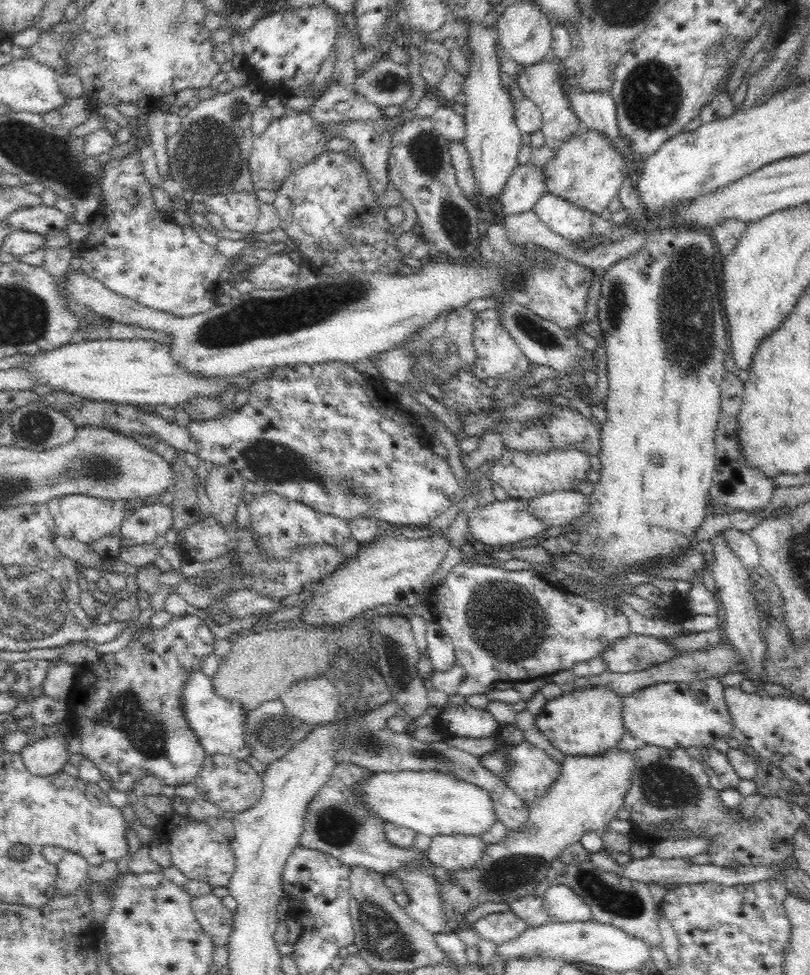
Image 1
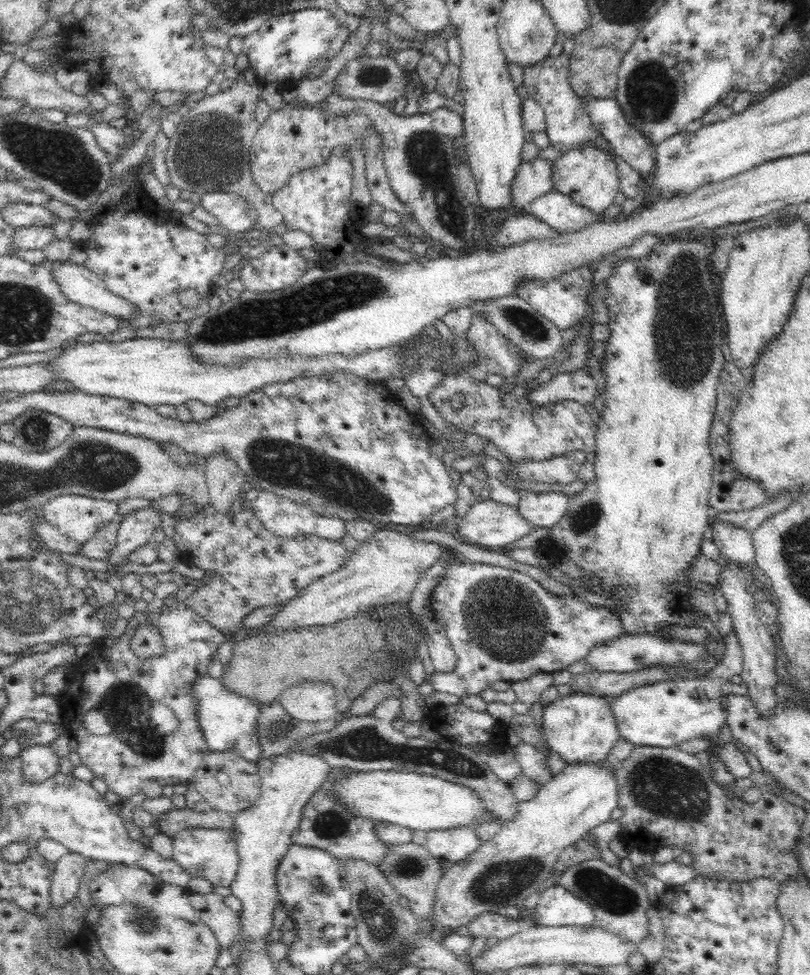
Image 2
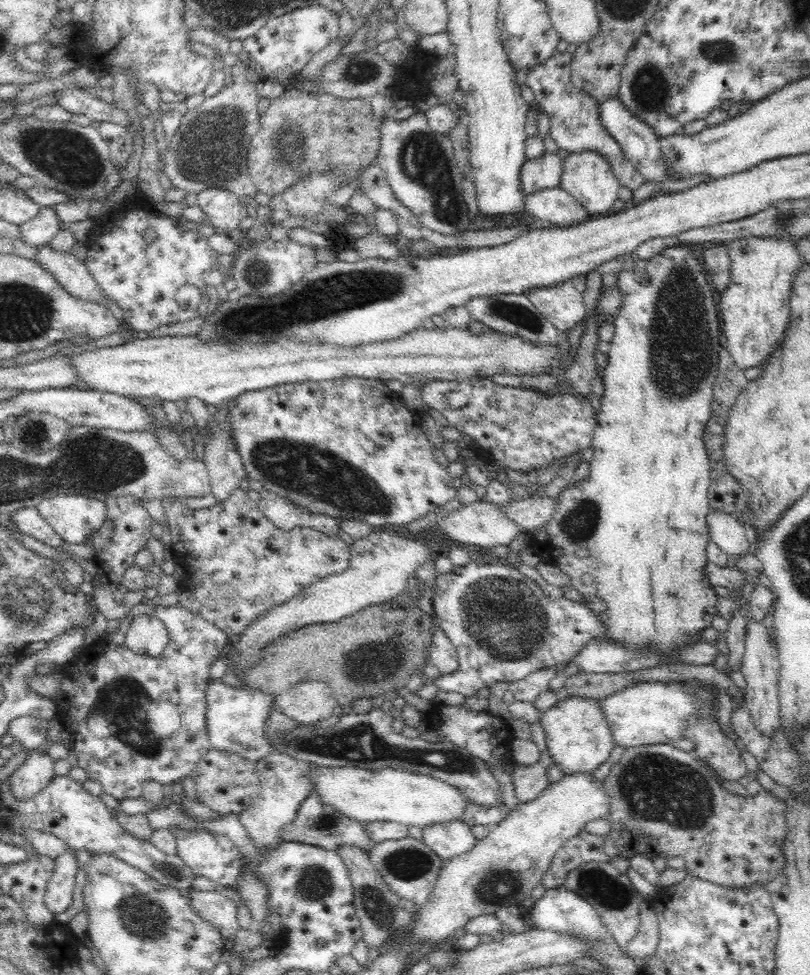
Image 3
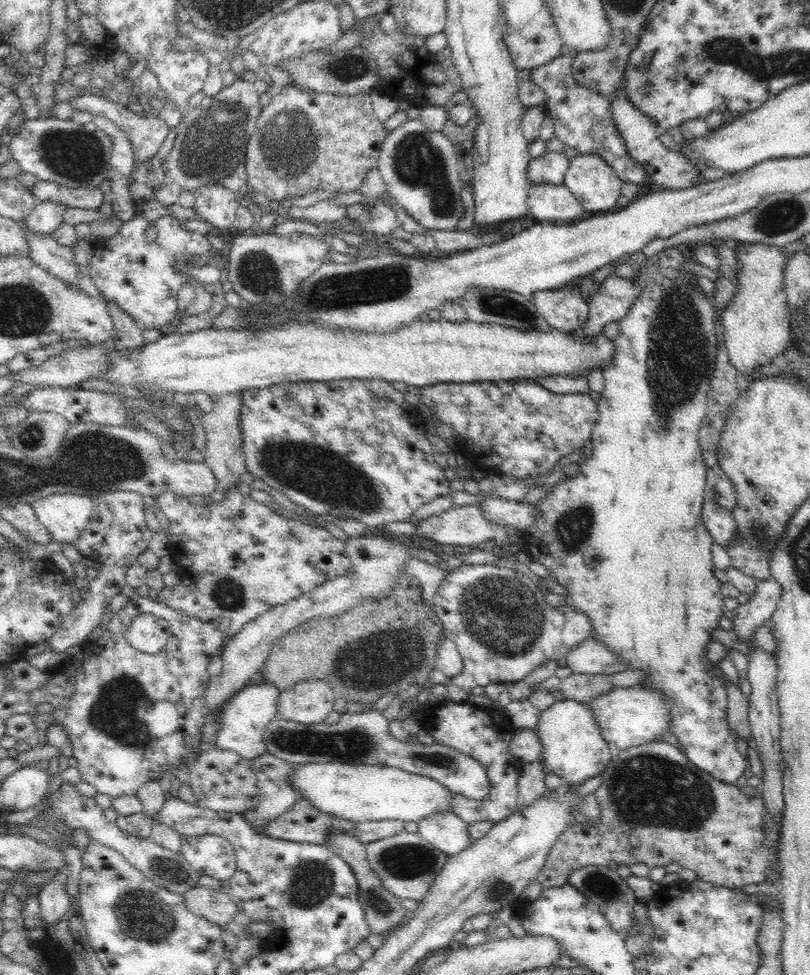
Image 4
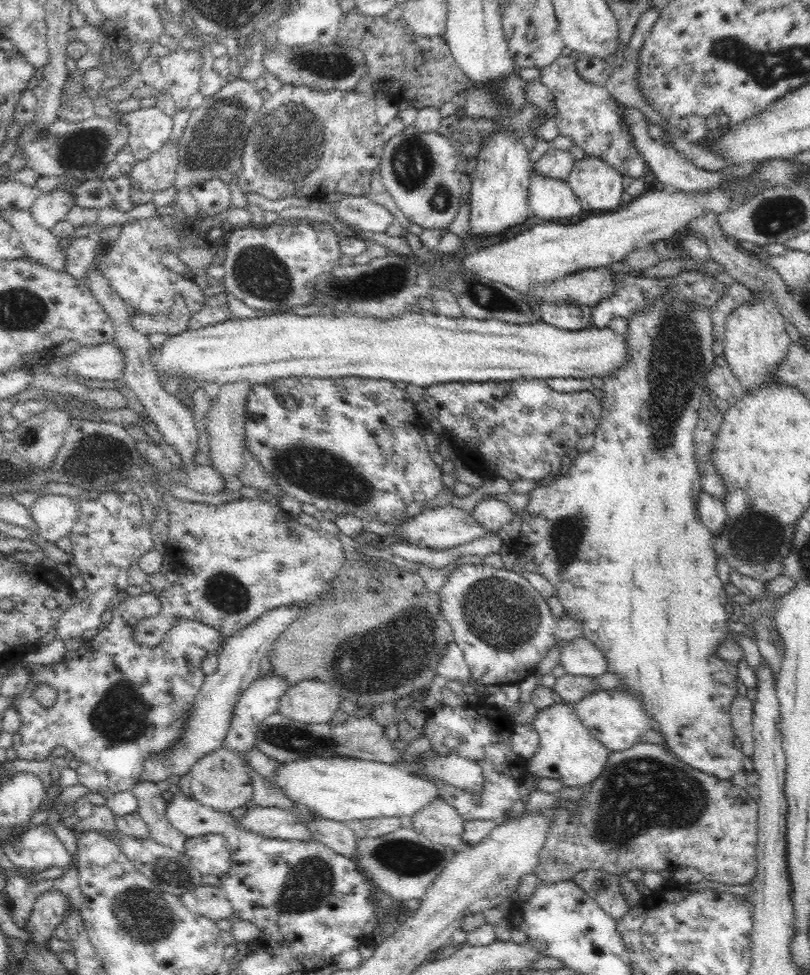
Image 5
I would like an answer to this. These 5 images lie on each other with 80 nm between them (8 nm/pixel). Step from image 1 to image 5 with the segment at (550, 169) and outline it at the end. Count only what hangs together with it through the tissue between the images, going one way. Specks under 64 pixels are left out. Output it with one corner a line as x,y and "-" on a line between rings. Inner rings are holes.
585,154
580,160
574,162
565,180
580,201
584,211
616,210
623,205
620,201
623,193
622,178
623,176
618,171
601,158

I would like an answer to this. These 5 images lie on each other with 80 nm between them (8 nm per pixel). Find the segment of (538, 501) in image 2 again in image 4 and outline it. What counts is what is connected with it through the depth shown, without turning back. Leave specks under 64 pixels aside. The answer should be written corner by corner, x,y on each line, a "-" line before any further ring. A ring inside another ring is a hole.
487,497
479,504
484,516
492,522
498,522
524,531
535,523
539,513
537,504
508,500
502,497

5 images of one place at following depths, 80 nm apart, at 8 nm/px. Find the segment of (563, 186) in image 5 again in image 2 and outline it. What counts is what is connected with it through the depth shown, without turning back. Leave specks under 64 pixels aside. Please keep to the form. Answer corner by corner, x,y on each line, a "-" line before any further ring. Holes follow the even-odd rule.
556,190
533,200
526,211
534,215
540,222
548,224
560,235
577,233
592,223
604,219
588,208
576,205
569,196

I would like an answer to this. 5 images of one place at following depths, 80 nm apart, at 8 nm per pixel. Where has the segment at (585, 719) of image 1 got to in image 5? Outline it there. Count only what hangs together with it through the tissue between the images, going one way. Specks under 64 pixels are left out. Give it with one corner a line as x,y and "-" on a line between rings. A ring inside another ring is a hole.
557,699
554,704
539,709
533,720
533,727
539,734
539,747
536,754
527,760
527,770
539,778
556,778
565,785
579,786
591,783
602,774
606,766
609,750
597,738
593,737
591,730
578,718
573,703

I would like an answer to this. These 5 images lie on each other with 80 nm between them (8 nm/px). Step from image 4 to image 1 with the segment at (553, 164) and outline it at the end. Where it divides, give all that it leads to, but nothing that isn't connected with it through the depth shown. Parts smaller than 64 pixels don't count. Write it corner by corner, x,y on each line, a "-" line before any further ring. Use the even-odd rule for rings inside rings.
532,163
517,165
508,177
508,180
506,180
504,188
502,188
500,194
498,194
498,202
500,202
502,214
507,217
533,210
537,200
544,193
546,193
546,183
544,183
542,167
535,167

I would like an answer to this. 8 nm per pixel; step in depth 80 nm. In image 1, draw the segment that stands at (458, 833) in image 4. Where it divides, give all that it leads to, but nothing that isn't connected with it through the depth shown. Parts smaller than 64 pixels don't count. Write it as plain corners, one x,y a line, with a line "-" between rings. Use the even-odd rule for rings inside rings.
434,836
427,851
432,864
448,871
472,870
480,864
487,845
478,836

